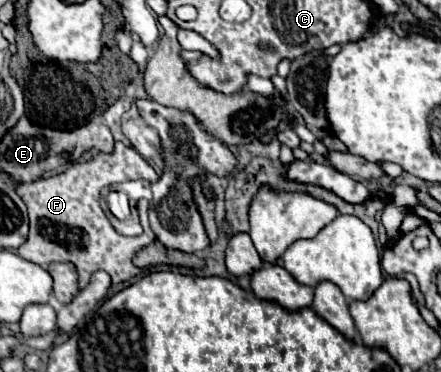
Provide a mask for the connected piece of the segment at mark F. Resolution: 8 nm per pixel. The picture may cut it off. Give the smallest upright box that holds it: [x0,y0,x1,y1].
[18,143,158,289]

